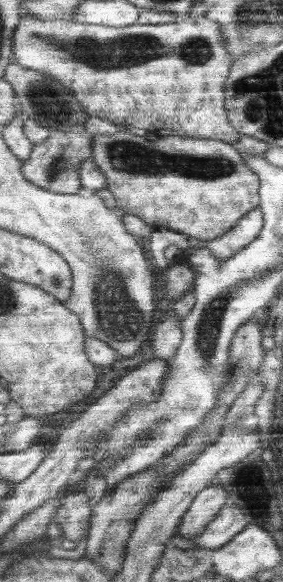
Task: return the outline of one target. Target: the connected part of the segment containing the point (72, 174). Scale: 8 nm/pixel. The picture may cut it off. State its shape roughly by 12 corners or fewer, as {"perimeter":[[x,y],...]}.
{"perimeter":[[55,132],[24,174],[61,194],[85,192],[80,168],[94,134]]}

